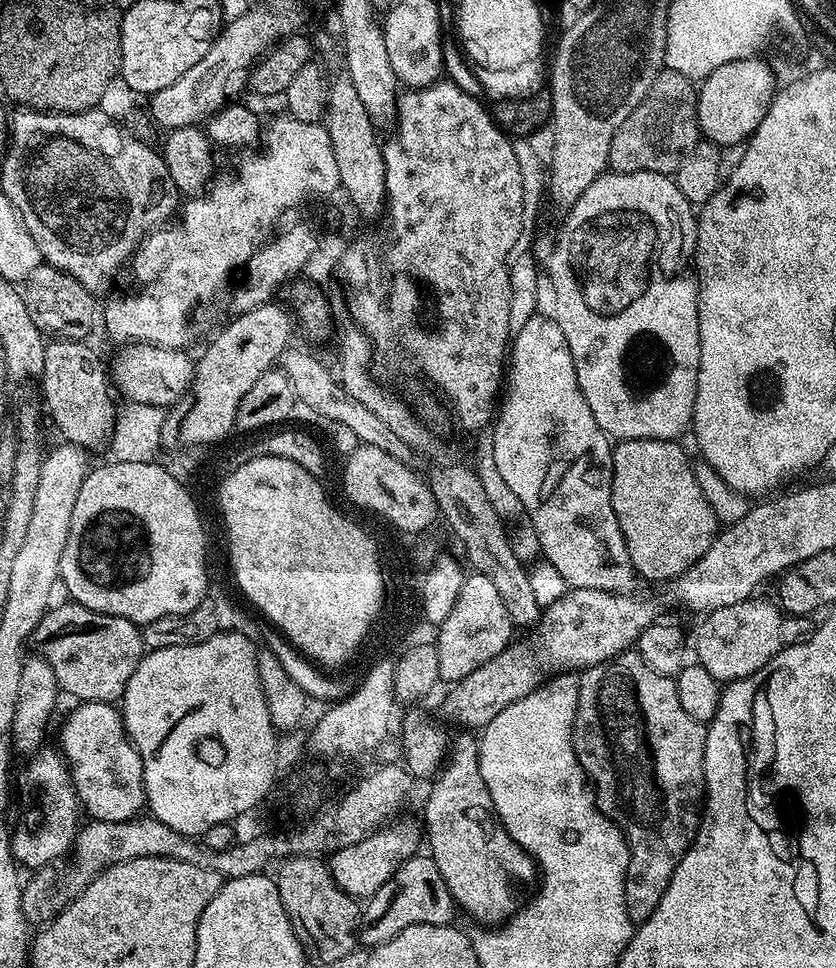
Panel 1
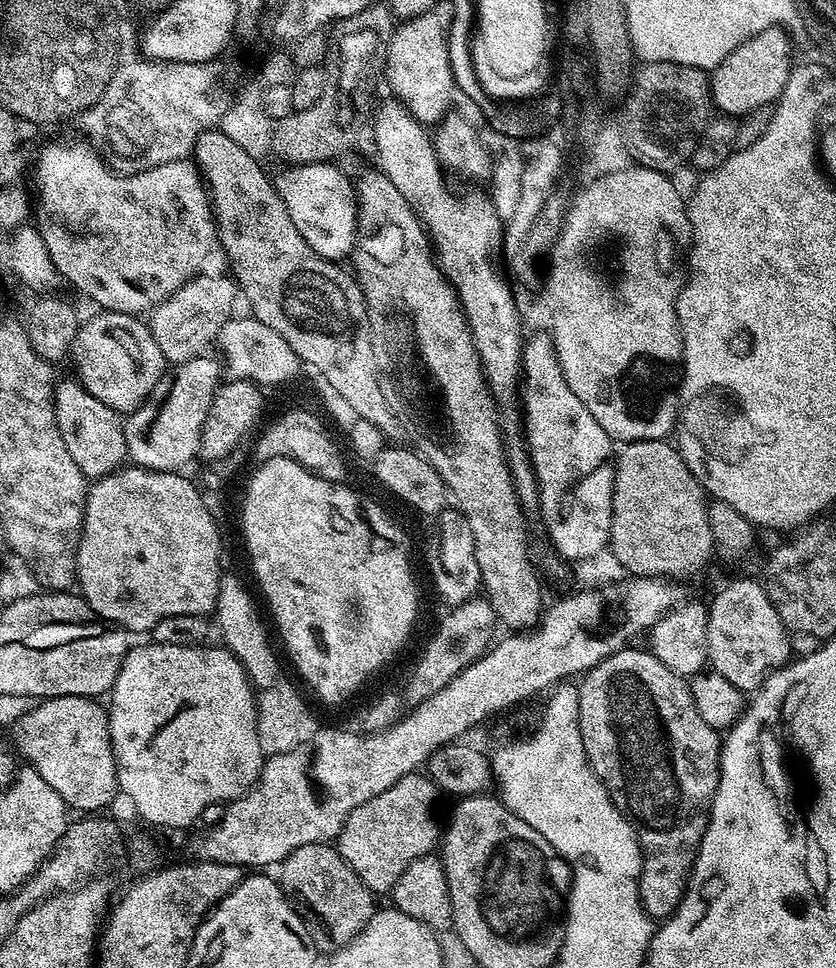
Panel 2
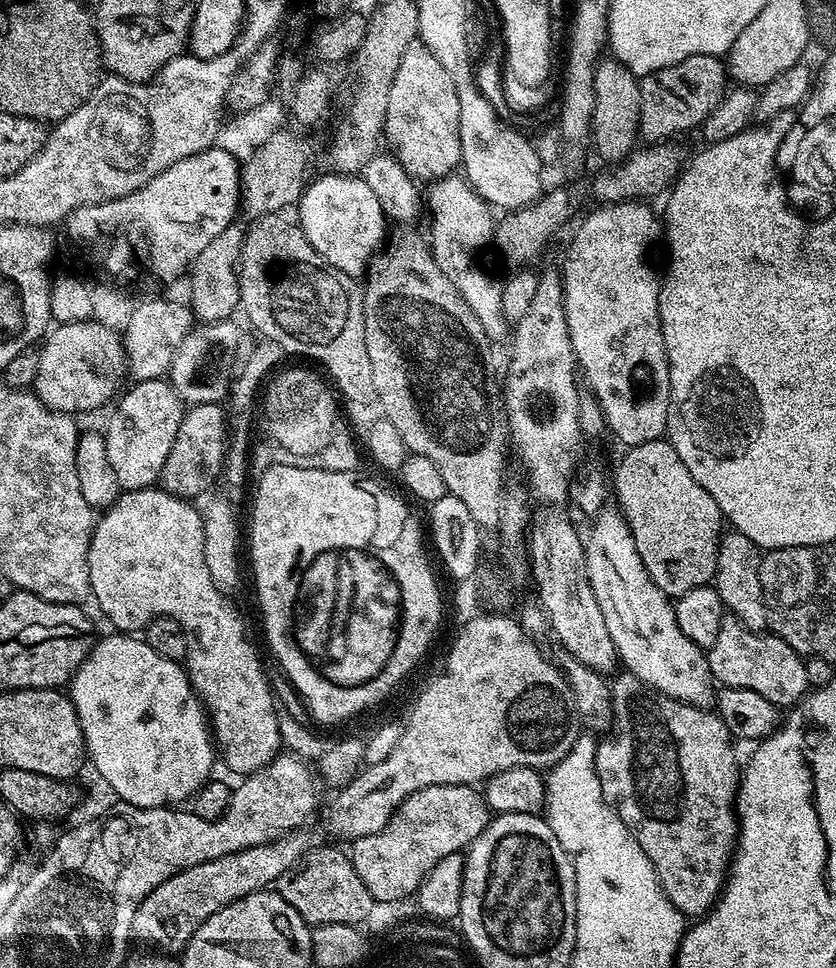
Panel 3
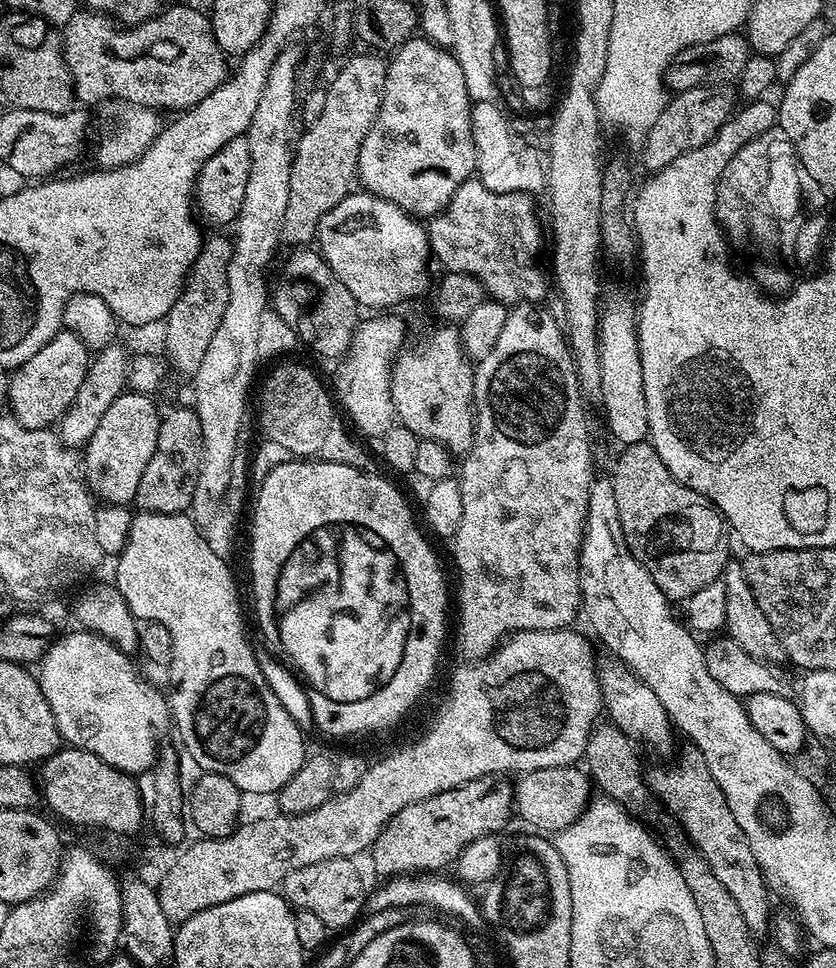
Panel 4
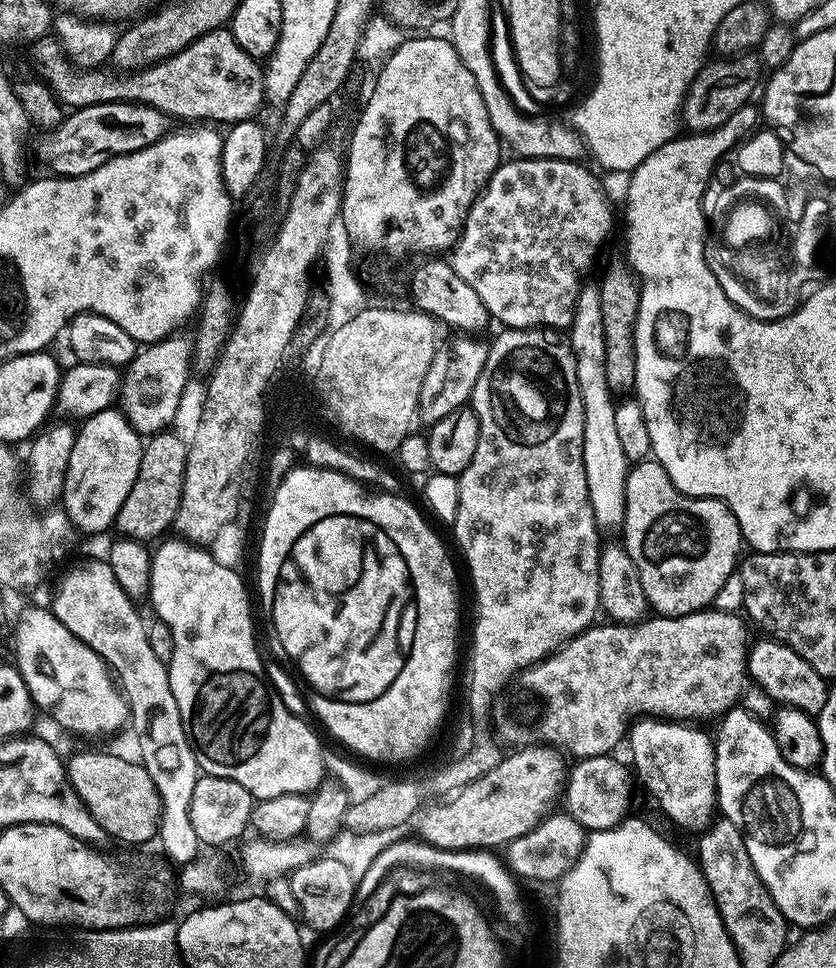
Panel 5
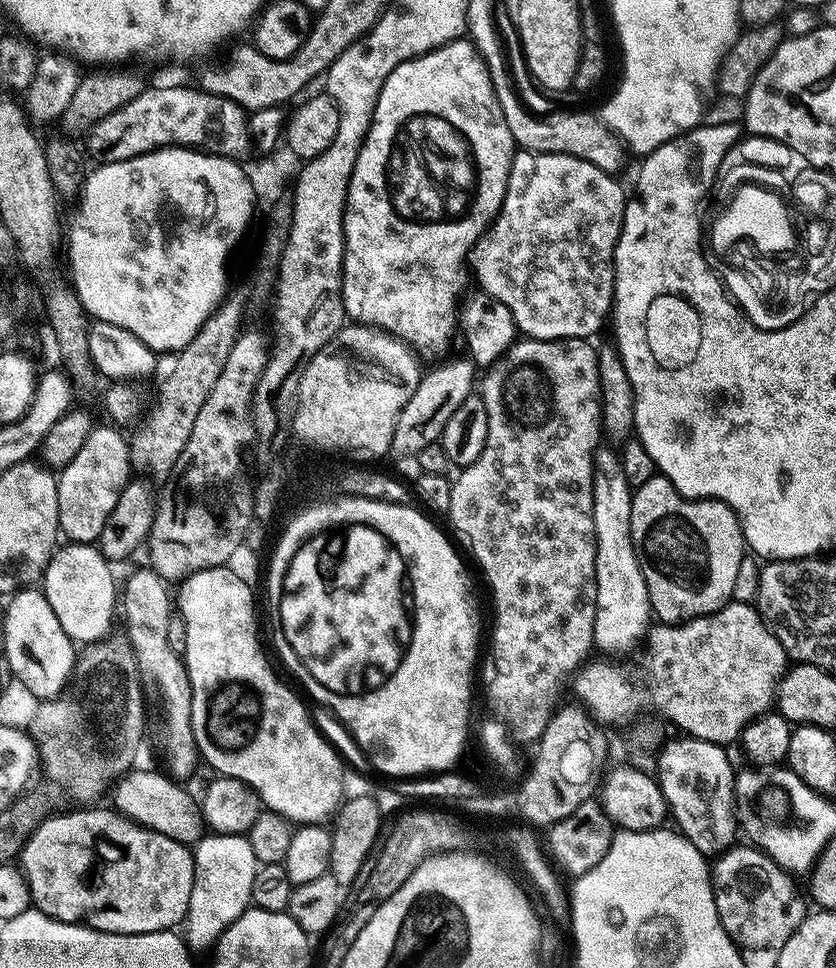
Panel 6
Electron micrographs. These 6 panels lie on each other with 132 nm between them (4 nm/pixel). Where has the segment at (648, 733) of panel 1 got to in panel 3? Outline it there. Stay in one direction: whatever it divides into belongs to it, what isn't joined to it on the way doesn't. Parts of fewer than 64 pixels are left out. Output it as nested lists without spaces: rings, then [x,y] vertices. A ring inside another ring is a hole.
[[[621,671],[621,676],[613,675],[610,680],[610,695],[612,698],[612,727],[609,740],[601,739],[596,746],[596,773],[598,782],[602,786],[604,800],[611,808],[615,808],[618,818],[630,829],[635,836],[638,846],[650,858],[657,878],[664,893],[670,898],[672,905],[686,918],[699,918],[716,903],[725,883],[726,873],[730,867],[732,853],[736,850],[736,837],[738,835],[738,817],[736,814],[736,789],[740,787],[741,769],[736,768],[736,752],[732,749],[734,738],[726,730],[715,711],[707,708],[696,708],[681,700],[670,698],[661,692],[653,692],[648,685],[642,683],[633,672]]]

